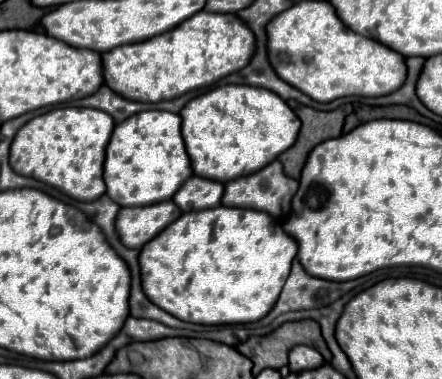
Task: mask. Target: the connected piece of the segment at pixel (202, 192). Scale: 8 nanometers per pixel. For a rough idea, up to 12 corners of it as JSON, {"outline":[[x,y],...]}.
{"outline":[[190,176],[174,194],[182,212],[218,206],[224,186]]}

